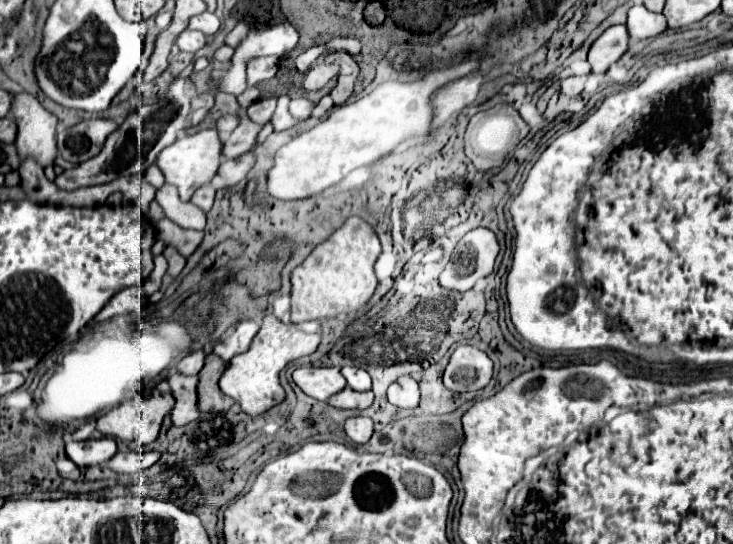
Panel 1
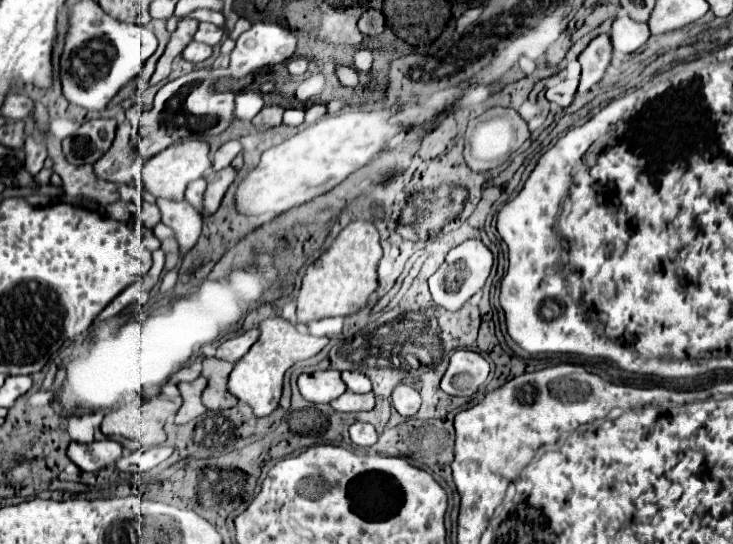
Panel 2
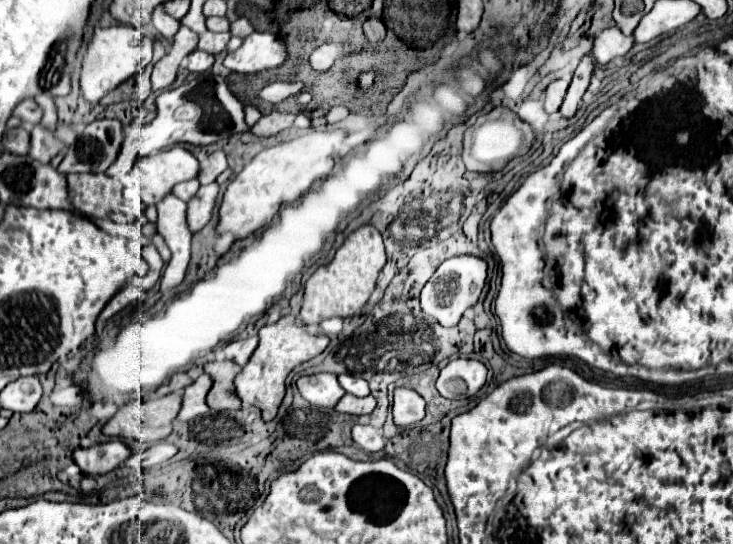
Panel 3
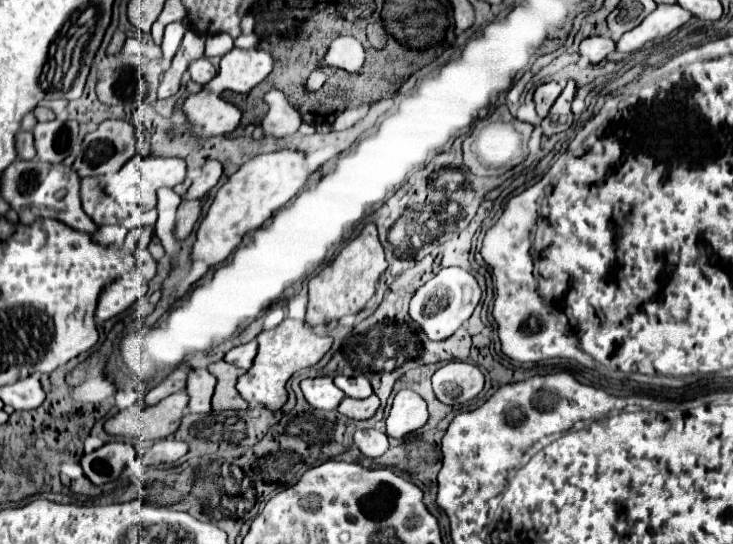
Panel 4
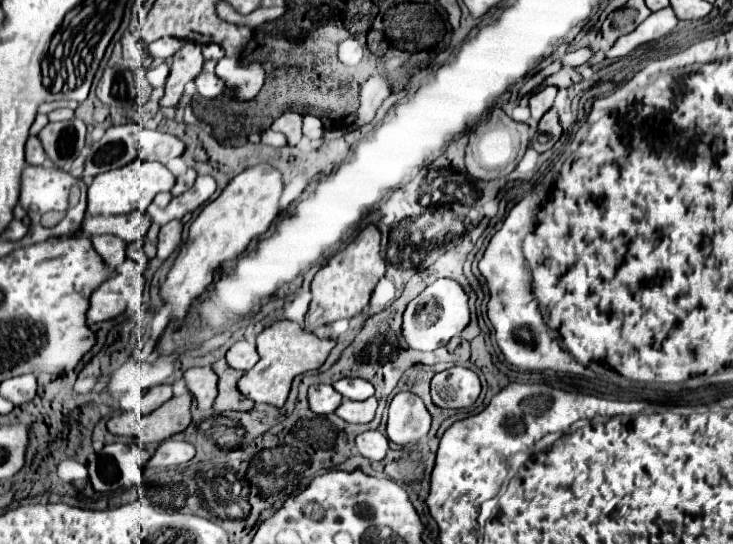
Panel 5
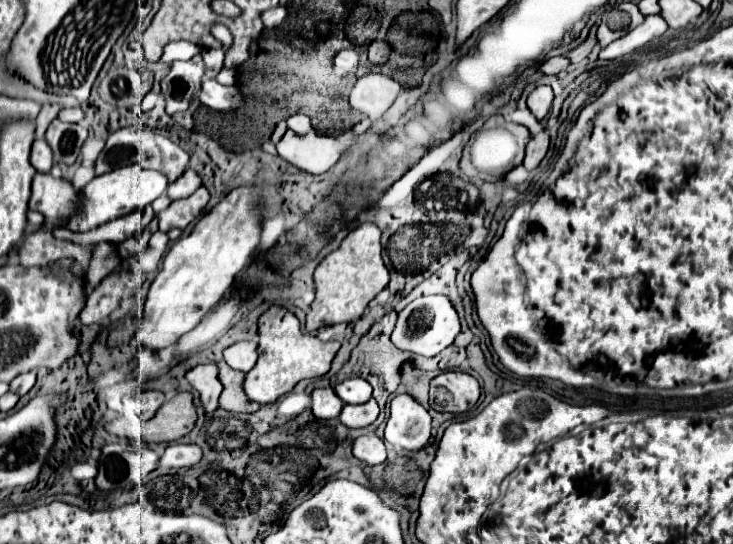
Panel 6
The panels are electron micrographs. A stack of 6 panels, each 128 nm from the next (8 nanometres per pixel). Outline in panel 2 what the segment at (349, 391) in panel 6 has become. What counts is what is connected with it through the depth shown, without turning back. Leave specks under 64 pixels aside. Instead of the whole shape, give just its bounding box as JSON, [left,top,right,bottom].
[342,372,372,394]

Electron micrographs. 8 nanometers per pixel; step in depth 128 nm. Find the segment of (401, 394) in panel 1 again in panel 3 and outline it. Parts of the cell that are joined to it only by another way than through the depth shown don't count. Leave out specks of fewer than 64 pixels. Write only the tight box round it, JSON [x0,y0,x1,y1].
[392,388,426,428]

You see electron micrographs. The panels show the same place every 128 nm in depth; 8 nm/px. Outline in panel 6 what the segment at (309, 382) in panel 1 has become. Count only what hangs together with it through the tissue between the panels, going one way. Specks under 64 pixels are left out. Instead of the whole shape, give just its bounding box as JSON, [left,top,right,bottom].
[312,388,344,420]

